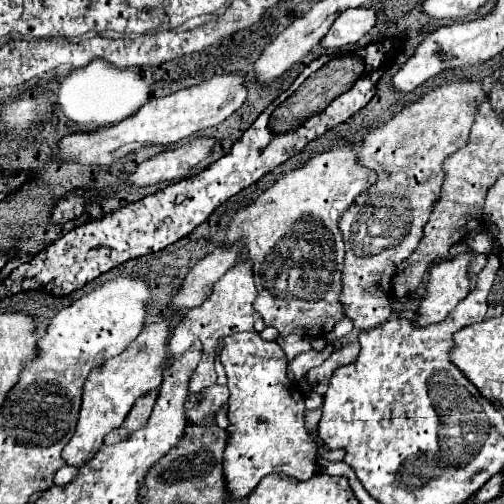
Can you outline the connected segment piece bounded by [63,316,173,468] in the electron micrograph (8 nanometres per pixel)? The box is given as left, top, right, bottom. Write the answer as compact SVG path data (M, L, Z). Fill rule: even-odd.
M163 316L159 322L145 326L143 332L131 342L131 346L127 346L119 356L109 358L107 362L103 362L103 366L91 370L87 382L83 384L83 404L77 420L77 430L63 450L63 458L67 460L67 464L81 468L85 462L89 462L103 446L103 438L111 430L121 426L121 422L131 412L131 406L137 402L137 398L143 396L143 390L161 386L171 332L171 318Z

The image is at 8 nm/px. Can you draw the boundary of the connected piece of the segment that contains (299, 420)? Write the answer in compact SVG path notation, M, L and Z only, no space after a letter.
M237 332L223 340L223 350L219 354L219 360L227 372L227 388L231 392L229 396L229 428L231 434L227 442L227 450L223 456L223 470L227 488L231 492L231 500L243 498L249 492L255 490L259 480L271 472L283 472L287 476L309 480L319 470L315 466L315 454L317 446L307 434L305 428L305 396L297 388L293 380L287 378L287 360L277 342L263 340L257 332Z

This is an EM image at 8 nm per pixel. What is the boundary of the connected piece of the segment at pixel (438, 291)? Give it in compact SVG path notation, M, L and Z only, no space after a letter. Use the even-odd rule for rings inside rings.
M461 252L449 260L435 264L429 272L427 294L417 310L419 326L441 322L449 312L469 294L469 270L467 264L475 258L475 252Z

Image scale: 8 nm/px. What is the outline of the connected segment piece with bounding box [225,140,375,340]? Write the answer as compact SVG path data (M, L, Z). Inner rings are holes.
M337 142L329 152L315 154L305 166L283 174L269 190L265 190L253 204L239 210L227 230L225 244L235 240L243 240L241 260L253 262L255 286L259 290L253 308L263 316L267 326L279 330L281 336L299 334L305 338L325 338L333 326L343 320L343 304L339 302L339 294L343 290L341 274L343 274L343 256L345 244L343 234L339 230L339 218L347 212L347 208L355 202L363 190L375 184L375 172L359 166L355 146L351 142Z

